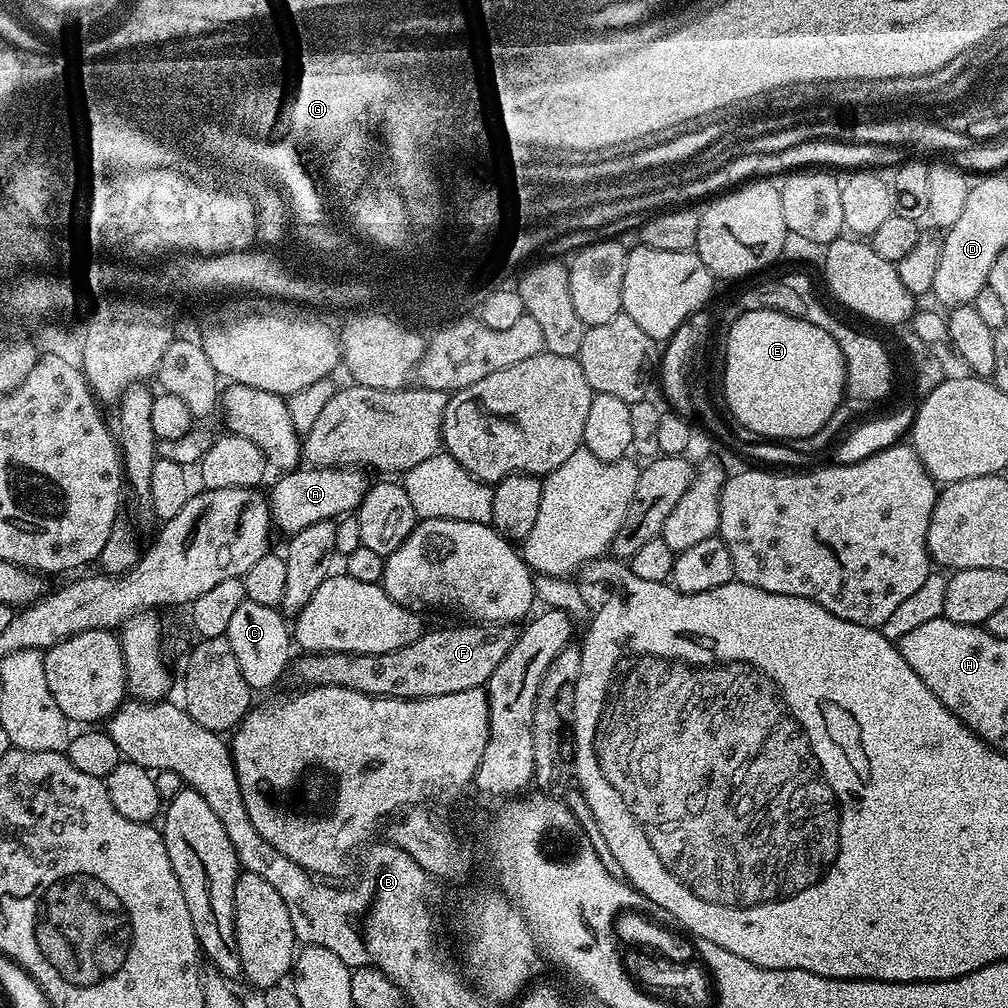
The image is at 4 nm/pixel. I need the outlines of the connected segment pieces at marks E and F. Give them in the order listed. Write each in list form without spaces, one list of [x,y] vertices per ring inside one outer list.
[[[763,308],[762,310],[750,310],[746,314],[742,314],[733,324],[727,325],[726,331],[728,331],[728,341],[724,344],[724,400],[728,403],[733,418],[742,427],[757,432],[755,434],[757,437],[771,438],[776,442],[791,442],[806,438],[822,430],[830,416],[834,414],[834,410],[838,409],[839,404],[846,399],[846,389],[844,387],[846,370],[844,369],[842,350],[838,346],[838,342],[834,342],[832,336],[826,330],[822,330],[805,320],[787,316],[784,312],[775,312]]]
[[[468,622],[465,625],[465,628],[425,631],[418,642],[410,642],[410,646],[402,646],[402,650],[390,650],[390,654],[300,654],[291,661],[290,672],[304,686],[333,684],[371,696],[403,700],[434,698],[438,694],[458,694],[458,690],[484,688],[490,674],[498,670],[498,662],[510,654],[510,646],[514,646],[518,632],[511,624]]]

